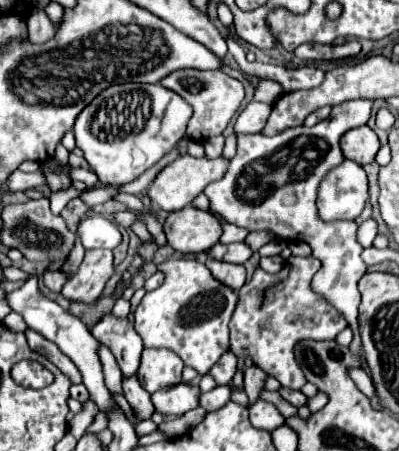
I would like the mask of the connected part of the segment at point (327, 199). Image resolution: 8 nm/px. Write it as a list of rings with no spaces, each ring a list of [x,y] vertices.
[[[344,160],[320,184],[318,210],[324,220],[348,218],[354,220],[362,214],[368,198],[368,178],[362,166]]]

